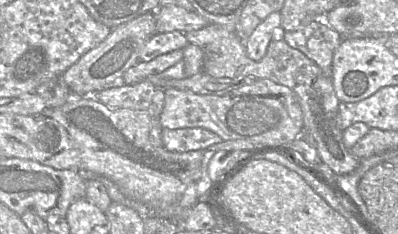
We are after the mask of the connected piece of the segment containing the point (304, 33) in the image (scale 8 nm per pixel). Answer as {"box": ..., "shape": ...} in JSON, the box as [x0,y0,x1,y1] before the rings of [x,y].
{"box":[279,18,343,76],"shape":[[[323,18],[313,19],[295,31],[280,30],[279,37],[305,54],[330,76],[333,54],[343,37]]]}

